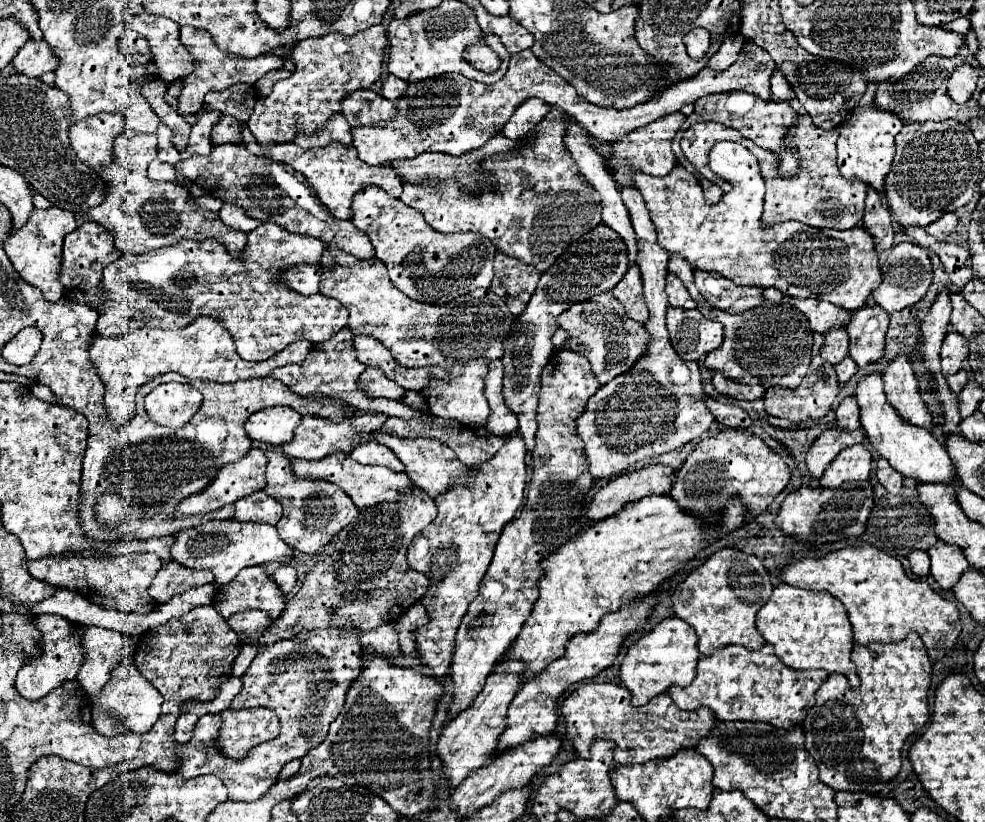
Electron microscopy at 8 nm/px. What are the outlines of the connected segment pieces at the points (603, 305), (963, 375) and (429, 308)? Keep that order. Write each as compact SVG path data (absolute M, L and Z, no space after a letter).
M601 293L587 301L571 305L571 309L559 315L559 325L567 331L567 339L559 349L571 349L587 357L587 361L591 363L591 371L601 385L629 371L633 363L645 353L649 341L649 335L643 325L629 319L625 315L623 305L619 305L619 301L611 293Z
M961 369L959 373L949 375L949 377L947 377L947 383L949 383L949 389L951 389L953 393L959 393L959 391L963 389L963 385L967 383L967 371Z
M327 247L321 259L321 287L319 291L325 297L333 297L339 303L343 303L349 311L347 325L351 327L353 335L373 335L377 341L381 341L395 357L397 363L405 367L425 367L425 365L439 365L441 369L447 369L449 381L431 377L429 387L421 391L423 399L427 401L427 407L433 415L443 419L455 419L463 423L469 429L481 429L489 417L489 405L483 393L485 377L487 377L487 365L495 359L503 357L503 341L507 339L507 333L513 325L513 315L507 309L507 305L501 301L499 295L495 295L491 289L475 289L463 297L457 297L451 303L445 305L429 305L419 303L403 295L391 285L391 279L387 277L387 267L379 259L355 259L353 255L347 255L345 251L337 247Z

